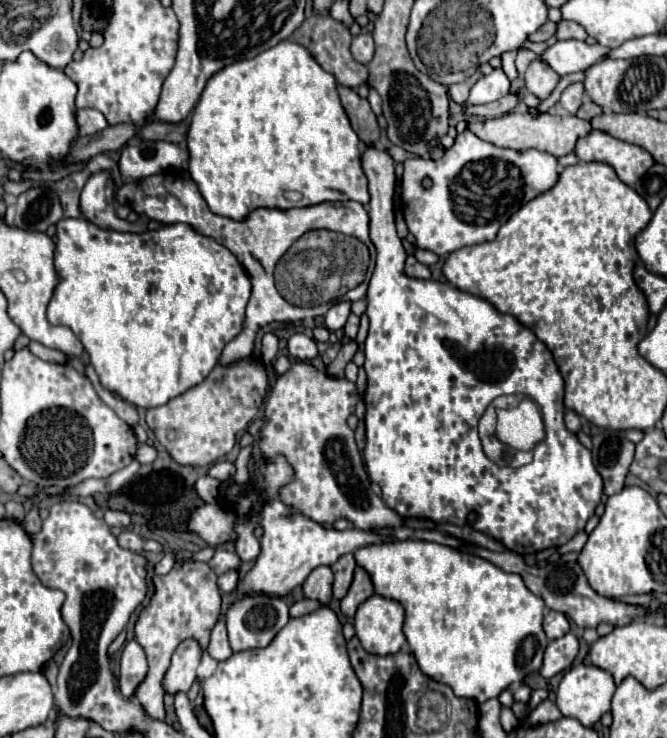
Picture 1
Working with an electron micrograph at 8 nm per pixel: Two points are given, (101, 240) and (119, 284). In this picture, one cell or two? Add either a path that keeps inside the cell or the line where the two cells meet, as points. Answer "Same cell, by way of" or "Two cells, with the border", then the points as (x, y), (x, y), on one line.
Same cell, by way of (125, 277)

